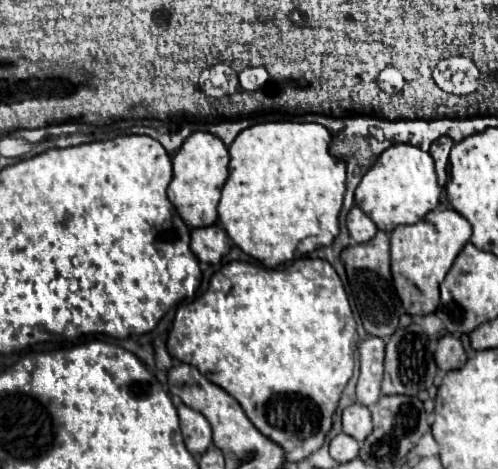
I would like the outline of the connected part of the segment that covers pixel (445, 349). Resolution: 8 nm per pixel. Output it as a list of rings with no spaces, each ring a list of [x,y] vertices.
[[[444,335],[438,341],[438,349],[434,355],[436,355],[436,365],[442,371],[460,369],[466,363],[466,351],[462,347],[462,341],[454,335]]]

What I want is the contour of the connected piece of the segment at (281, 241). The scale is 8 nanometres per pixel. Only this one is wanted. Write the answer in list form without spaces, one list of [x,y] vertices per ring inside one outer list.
[[[268,121],[256,123],[236,135],[230,145],[230,175],[218,203],[218,219],[228,237],[264,267],[300,259],[318,247],[330,245],[338,235],[338,213],[346,191],[346,163],[328,153],[332,135],[318,123]]]

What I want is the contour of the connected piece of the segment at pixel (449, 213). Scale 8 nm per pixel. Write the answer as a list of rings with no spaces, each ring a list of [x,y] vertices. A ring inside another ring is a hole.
[[[434,209],[414,225],[398,225],[390,235],[390,267],[398,299],[408,315],[420,317],[436,311],[438,285],[452,267],[456,255],[472,235],[470,223],[454,209]]]

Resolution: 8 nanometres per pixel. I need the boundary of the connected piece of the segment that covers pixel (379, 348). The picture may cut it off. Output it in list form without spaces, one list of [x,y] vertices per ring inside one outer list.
[[[368,337],[360,343],[360,377],[356,385],[356,397],[360,405],[374,405],[380,399],[380,385],[384,375],[384,341],[380,337]]]

